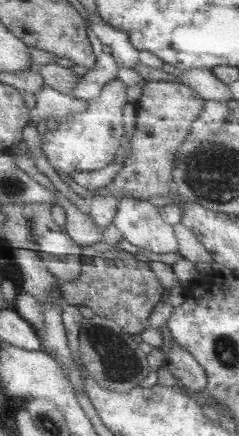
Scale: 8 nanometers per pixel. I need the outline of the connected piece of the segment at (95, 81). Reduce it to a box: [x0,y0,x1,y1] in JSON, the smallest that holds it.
[71,24,117,101]

